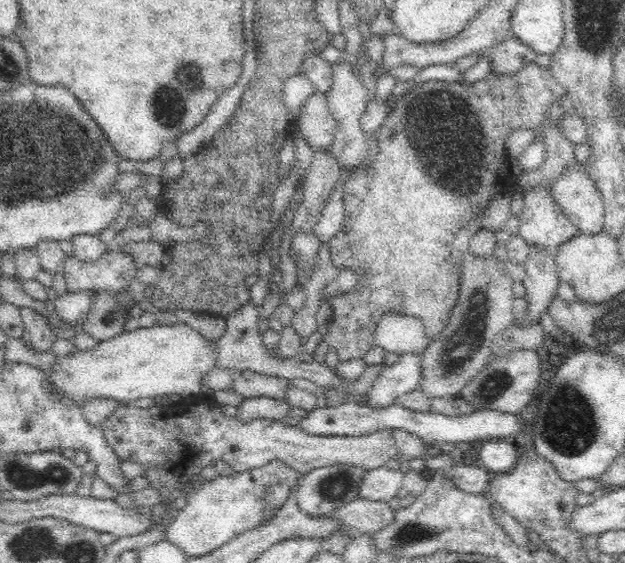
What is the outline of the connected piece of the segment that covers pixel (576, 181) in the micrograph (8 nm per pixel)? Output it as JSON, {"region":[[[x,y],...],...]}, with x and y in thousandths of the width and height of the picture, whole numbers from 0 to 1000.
{"region":[[[934,293],[902,307],[880,330],[882,352],[930,416],[950,419],[966,407],[966,364]]]}

